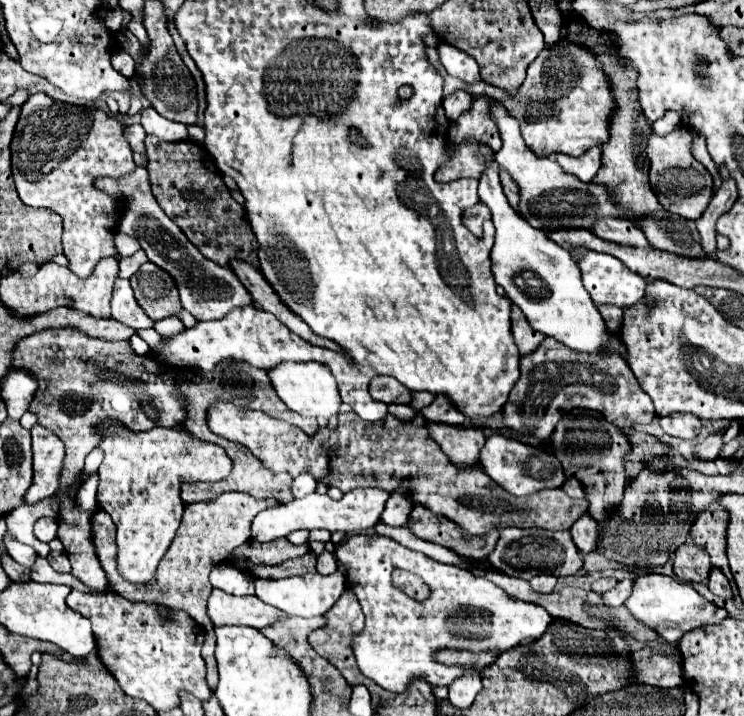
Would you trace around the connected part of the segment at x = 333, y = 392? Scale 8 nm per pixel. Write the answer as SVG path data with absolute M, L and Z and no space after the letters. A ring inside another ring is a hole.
M282 362L274 366L274 370L268 370L268 378L278 398L290 410L302 416L324 416L324 418L338 416L338 408L342 400L336 388L336 380L330 374L328 366L322 366L320 362Z

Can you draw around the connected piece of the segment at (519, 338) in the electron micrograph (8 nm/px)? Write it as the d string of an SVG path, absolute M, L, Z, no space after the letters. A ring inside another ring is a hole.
M512 306L512 336L516 340L516 346L520 350L520 354L530 354L534 352L540 342L544 340L544 334L538 334L524 318L522 310L518 310L518 306Z

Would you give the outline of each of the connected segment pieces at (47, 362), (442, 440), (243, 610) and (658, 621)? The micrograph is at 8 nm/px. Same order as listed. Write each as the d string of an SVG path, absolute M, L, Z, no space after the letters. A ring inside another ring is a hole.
M70 328L44 330L24 338L14 348L10 368L22 368L38 380L38 390L30 404L30 412L38 416L38 424L58 434L66 446L58 488L58 494L62 494L62 506L58 510L58 540L64 544L70 558L72 576L92 590L104 590L108 588L108 578L98 562L98 554L94 554L94 542L90 542L92 514L76 508L78 478L84 468L84 458L104 438L100 426L108 420L122 422L122 426L134 432L144 432L158 426L176 428L184 420L184 410L182 402L174 396L178 386L174 372L158 364L152 356L140 358L132 354L128 340L94 340Z
M428 424L428 430L456 466L480 466L478 454L486 442L482 430L466 430L442 424Z
M214 588L208 598L208 616L214 626L270 626L278 616L284 616L274 606L264 604L256 596L232 596Z
M646 574L646 576L636 578L632 596L626 600L626 608L636 616L636 620L644 622L666 642L678 642L686 632L690 632L698 626L718 624L728 616L726 610L708 602L690 584L678 582L678 580L674 580L670 576L662 576L662 574Z

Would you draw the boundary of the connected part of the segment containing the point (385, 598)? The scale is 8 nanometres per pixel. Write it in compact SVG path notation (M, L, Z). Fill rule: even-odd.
M348 536L338 544L336 558L346 564L346 588L356 594L366 616L366 626L352 638L358 670L392 694L402 694L414 680L426 680L430 686L448 686L462 670L436 664L434 654L438 650L510 650L542 638L554 622L542 606L510 598L494 582L474 576L470 570L436 562L388 536ZM394 568L404 568L424 578L430 588L428 600L418 602L398 590L390 576Z

